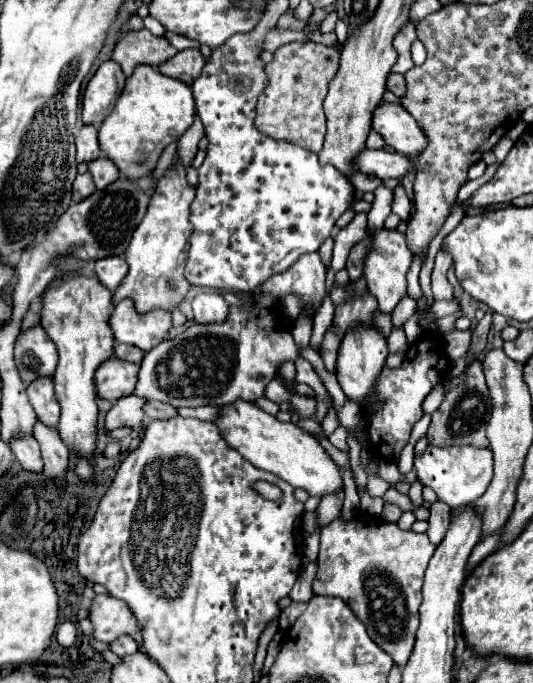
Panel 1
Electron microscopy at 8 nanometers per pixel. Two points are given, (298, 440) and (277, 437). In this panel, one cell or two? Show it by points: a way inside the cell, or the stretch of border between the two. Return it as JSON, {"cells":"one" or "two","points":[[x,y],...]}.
{"cells":"one","points":[[288,438]]}

